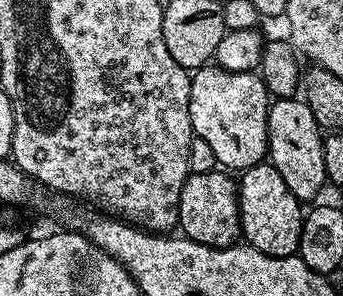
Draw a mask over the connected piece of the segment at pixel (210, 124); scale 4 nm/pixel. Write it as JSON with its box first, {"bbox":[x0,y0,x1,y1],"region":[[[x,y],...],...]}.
{"bbox":[190,66,272,170],"region":[[[203,66],[190,77],[190,121],[194,134],[208,142],[219,165],[226,170],[245,170],[268,156],[268,114],[272,97],[257,71],[229,72]]]}

